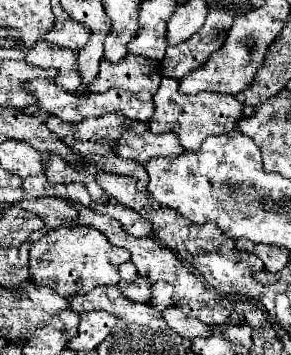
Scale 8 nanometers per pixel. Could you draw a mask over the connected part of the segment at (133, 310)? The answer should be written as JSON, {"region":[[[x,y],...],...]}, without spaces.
{"region":[[[98,285],[98,289],[90,289],[90,293],[78,293],[78,297],[66,297],[66,301],[72,305],[78,301],[78,307],[74,307],[74,313],[82,311],[108,311],[117,318],[117,323],[122,325],[146,325],[146,329],[162,329],[166,333],[166,323],[150,305],[144,303],[132,303],[126,299],[116,285]]]}

